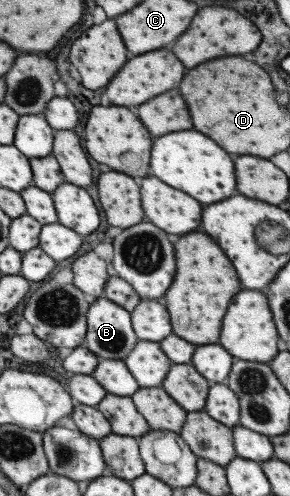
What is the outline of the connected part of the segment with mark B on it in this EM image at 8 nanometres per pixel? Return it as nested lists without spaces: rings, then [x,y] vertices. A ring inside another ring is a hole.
[[[103,297],[91,299],[86,311],[86,332],[82,341],[85,348],[98,359],[122,360],[137,340],[130,324],[130,312]]]

